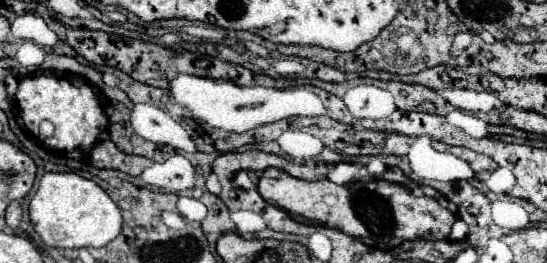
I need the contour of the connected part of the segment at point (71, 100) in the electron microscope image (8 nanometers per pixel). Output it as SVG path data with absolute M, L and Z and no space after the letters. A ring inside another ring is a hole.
M44 74L28 76L18 86L16 102L20 106L20 118L24 120L26 130L32 132L36 138L40 136L38 126L42 120L50 120L54 124L54 136L44 138L44 146L54 150L88 150L94 146L100 132L108 126L100 100L88 84L72 84L64 78L52 78Z

